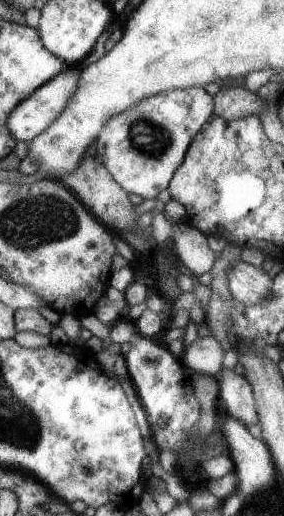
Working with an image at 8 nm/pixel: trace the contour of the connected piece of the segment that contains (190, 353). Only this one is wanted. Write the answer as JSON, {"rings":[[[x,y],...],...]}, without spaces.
{"rings":[[[198,337],[184,350],[185,365],[195,373],[214,376],[221,369],[224,348],[213,337]]]}

